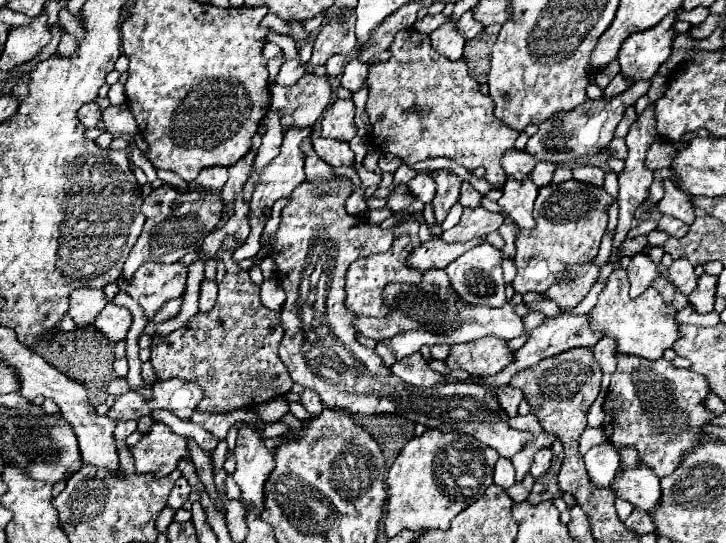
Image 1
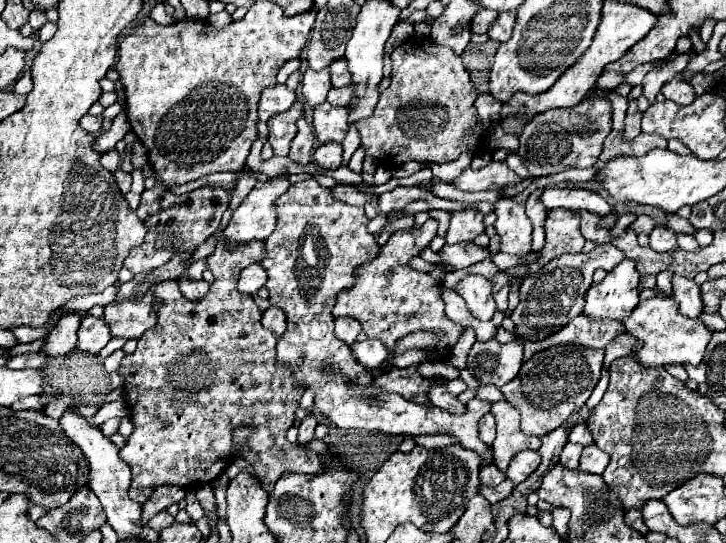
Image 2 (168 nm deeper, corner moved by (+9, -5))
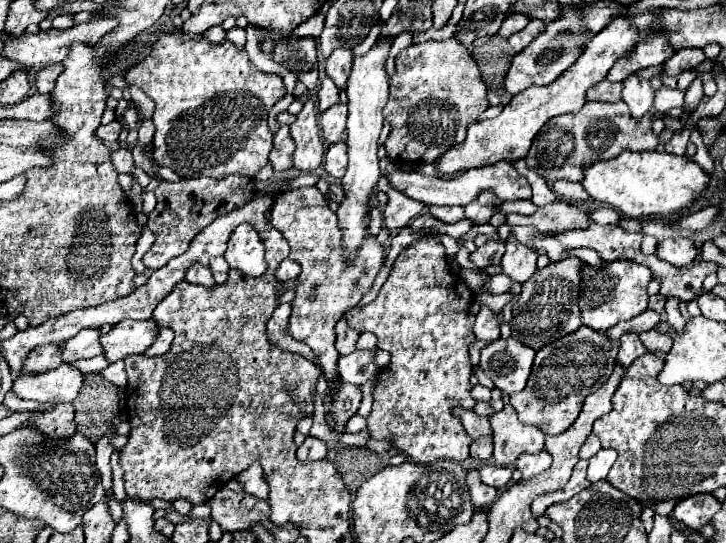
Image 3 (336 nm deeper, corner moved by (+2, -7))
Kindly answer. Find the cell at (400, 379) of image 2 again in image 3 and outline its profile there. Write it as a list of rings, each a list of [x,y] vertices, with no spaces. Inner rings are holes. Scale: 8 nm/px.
[[[422,237],[422,239],[414,241],[410,247],[406,247],[406,249],[402,251],[402,255],[394,261],[394,267],[392,267],[392,271],[390,271],[386,283],[382,285],[378,297],[376,297],[372,303],[368,303],[366,307],[354,307],[354,309],[350,309],[350,311],[344,315],[344,317],[348,319],[348,325],[350,325],[352,329],[356,329],[358,333],[364,333],[364,331],[374,333],[376,339],[378,339],[376,347],[390,353],[390,363],[388,363],[388,367],[380,369],[380,371],[378,371],[378,377],[376,377],[374,405],[372,405],[372,413],[370,413],[368,419],[366,419],[366,423],[368,423],[368,433],[370,433],[372,439],[386,439],[386,441],[390,441],[396,449],[400,449],[404,455],[408,455],[408,457],[410,457],[414,463],[418,463],[418,465],[430,465],[430,463],[434,463],[434,461],[438,461],[438,459],[452,459],[452,461],[462,463],[462,461],[468,457],[468,447],[470,447],[472,439],[470,439],[470,435],[462,429],[462,421],[460,421],[458,417],[454,417],[452,409],[454,409],[454,407],[462,407],[462,409],[472,411],[474,405],[476,405],[476,399],[470,395],[470,391],[472,391],[472,385],[470,385],[472,363],[470,363],[470,357],[468,357],[468,343],[476,341],[476,337],[474,337],[474,333],[472,333],[474,315],[470,313],[470,307],[472,307],[472,289],[468,289],[468,287],[460,281],[458,273],[452,273],[448,261],[446,261],[444,245],[442,245],[438,239],[434,239],[434,237]]]

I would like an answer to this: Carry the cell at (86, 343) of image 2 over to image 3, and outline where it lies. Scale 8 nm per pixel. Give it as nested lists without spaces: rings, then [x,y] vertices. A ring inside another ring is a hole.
[[[82,329],[78,335],[74,335],[72,339],[64,341],[60,345],[62,361],[64,363],[74,363],[78,359],[92,359],[92,357],[100,355],[102,345],[100,345],[98,339],[100,339],[98,329]]]

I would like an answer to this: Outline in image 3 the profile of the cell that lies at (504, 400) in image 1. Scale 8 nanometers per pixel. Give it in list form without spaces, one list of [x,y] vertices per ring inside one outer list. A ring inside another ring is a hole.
[[[480,437],[470,445],[470,457],[476,461],[486,461],[492,457],[492,439]]]

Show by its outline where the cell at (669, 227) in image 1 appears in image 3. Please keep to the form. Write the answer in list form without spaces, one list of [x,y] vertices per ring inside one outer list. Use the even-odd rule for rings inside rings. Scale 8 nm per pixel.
[[[666,239],[658,243],[656,255],[674,267],[688,267],[696,261],[698,249],[692,239]]]

